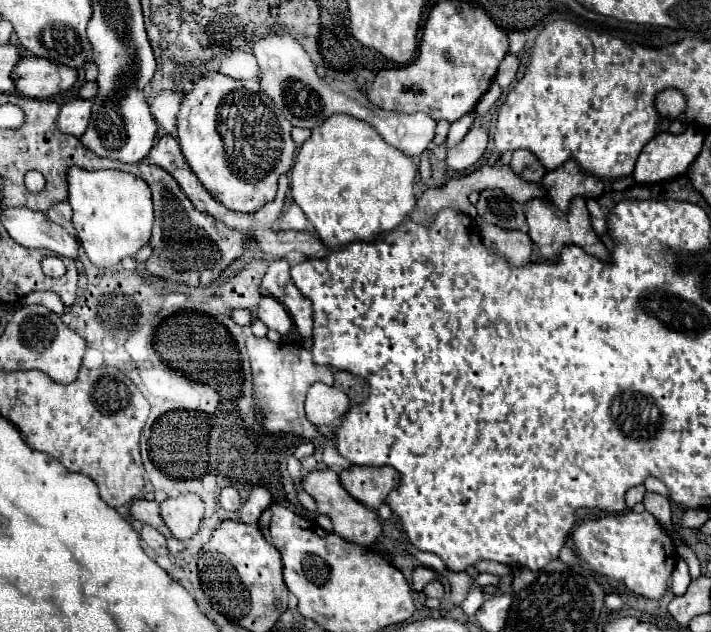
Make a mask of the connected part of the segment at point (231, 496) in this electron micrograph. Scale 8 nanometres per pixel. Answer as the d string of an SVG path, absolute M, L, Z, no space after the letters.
M224 488L220 494L220 504L226 510L240 510L240 494L236 488Z

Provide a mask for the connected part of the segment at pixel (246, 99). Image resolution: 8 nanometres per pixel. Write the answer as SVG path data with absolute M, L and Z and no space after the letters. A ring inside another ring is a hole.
M224 74L204 76L182 100L182 110L178 114L178 140L182 154L202 186L230 210L254 212L270 202L276 196L278 178L292 168L296 154L296 144L290 136L292 124L280 110L272 108L272 98L268 98L266 92L260 92L258 82L236 80Z

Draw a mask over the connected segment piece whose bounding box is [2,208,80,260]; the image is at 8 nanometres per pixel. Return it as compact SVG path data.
M8 208L2 212L2 224L8 234L26 248L48 248L70 260L78 260L78 240L46 214L28 208Z

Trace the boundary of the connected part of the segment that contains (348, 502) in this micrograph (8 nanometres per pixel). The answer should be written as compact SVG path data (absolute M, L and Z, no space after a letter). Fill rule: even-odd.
M330 468L326 470L318 470L318 472L310 472L306 478L304 478L304 490L316 500L318 504L318 512L322 514L328 514L332 518L332 524L334 524L334 532L344 538L344 540L352 540L354 544L362 544L362 546L370 546L378 540L378 536L382 534L382 524L380 524L380 518L374 510L366 508L364 504L358 504L356 498L352 498L346 488L342 486L338 474Z

